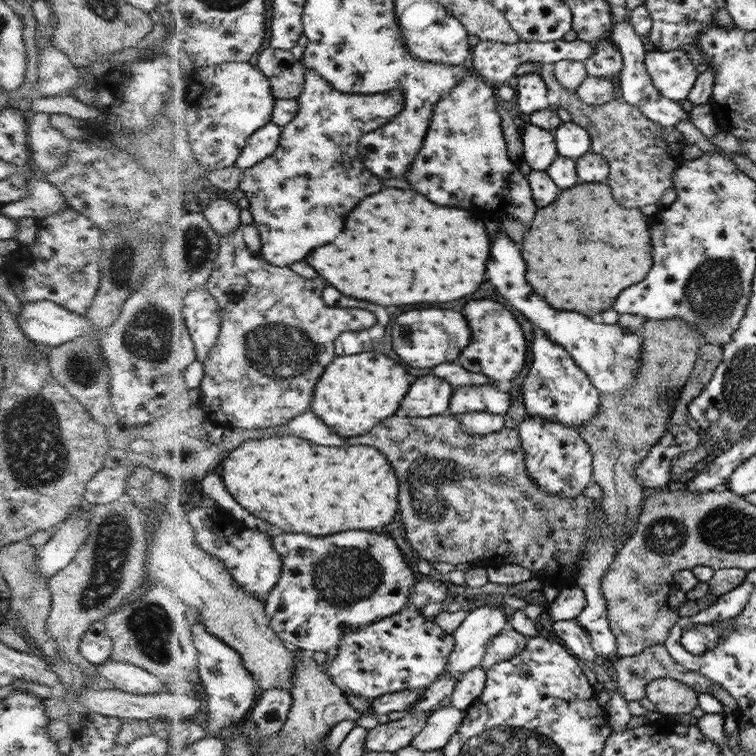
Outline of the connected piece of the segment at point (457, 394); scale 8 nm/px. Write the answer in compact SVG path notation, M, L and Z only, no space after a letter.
M491 382L480 386L455 387L448 413L455 416L470 412L504 415L508 406L510 406L510 396L498 390Z

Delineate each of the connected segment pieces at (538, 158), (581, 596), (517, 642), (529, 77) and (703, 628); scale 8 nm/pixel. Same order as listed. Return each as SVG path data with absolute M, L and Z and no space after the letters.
M532 123L524 125L520 134L523 146L522 160L532 170L545 171L550 168L552 161L559 156L558 146L554 144L555 136Z
M566 585L547 605L554 622L576 619L587 606L586 592L578 586Z
M507 627L500 631L500 634L490 639L486 654L478 669L484 672L493 664L500 663L516 657L516 655L524 650L529 637L516 632L516 630Z
M538 73L520 75L518 88L515 90L516 99L514 102L519 107L519 112L531 115L548 106L546 98L546 82Z
M692 623L683 630L682 645L692 654L704 654L712 650L725 638L725 626L722 623L709 625Z

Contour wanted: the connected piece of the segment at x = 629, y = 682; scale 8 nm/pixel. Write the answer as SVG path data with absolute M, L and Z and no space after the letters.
M654 645L648 649L644 649L642 653L637 654L634 657L622 657L620 660L614 663L614 668L617 672L618 693L630 703L630 701L637 697L644 696L646 694L646 686L650 684L650 681L657 680L658 678L672 678L686 684L692 688L697 694L707 693L722 704L723 713L737 712L738 703L734 698L714 681L710 681L707 677L700 673L696 673L687 669L684 669L680 664L676 663L669 655L666 647L662 645Z

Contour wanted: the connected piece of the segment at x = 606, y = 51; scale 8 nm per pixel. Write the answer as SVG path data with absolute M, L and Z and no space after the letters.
M610 39L596 41L594 52L583 60L586 64L587 76L599 76L600 78L620 78L623 70L623 55L621 50Z

